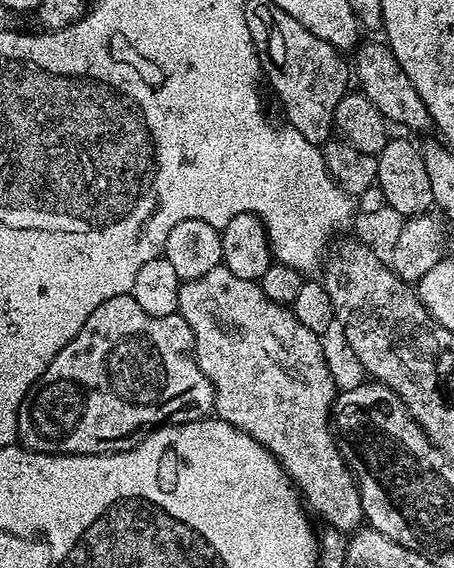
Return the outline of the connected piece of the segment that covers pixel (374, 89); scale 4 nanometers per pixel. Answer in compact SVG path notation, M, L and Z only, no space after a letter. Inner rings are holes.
M371 41L360 44L354 50L355 65L353 61L353 77L359 80L358 92L361 92L373 103L377 111L387 123L392 126L404 125L407 129L428 129L432 128L431 116L421 103L421 95L417 95L417 87L409 83L409 75L401 71L401 63L393 55L393 51L388 49L386 44Z

